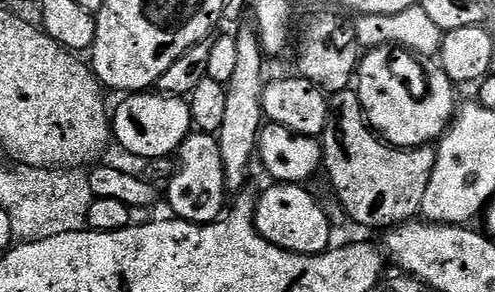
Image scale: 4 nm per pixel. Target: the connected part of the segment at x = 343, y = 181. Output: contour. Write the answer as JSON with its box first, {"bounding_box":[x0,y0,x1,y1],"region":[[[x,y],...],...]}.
{"bounding_box":[320,89,437,229],"region":[[[347,89],[345,91],[336,92],[327,98],[328,105],[328,121],[324,125],[320,142],[322,145],[322,161],[324,164],[324,171],[330,174],[330,183],[334,186],[334,191],[338,194],[338,203],[346,210],[346,215],[354,223],[359,223],[362,227],[382,227],[381,229],[389,229],[392,227],[399,227],[402,223],[409,223],[417,220],[422,213],[422,206],[424,205],[424,193],[428,190],[428,181],[432,181],[432,169],[436,169],[437,150],[433,146],[427,145],[424,147],[392,147],[385,139],[379,137],[372,130],[369,123],[366,122],[366,114],[362,112],[362,106],[358,100],[358,92],[354,89]]]}

